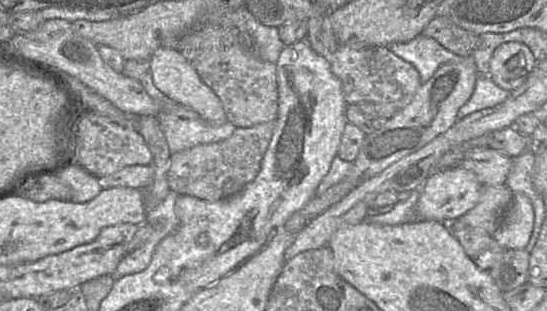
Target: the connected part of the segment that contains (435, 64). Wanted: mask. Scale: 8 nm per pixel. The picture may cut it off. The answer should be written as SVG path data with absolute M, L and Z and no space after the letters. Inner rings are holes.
M423 34L407 42L392 43L383 47L413 65L422 84L430 80L440 66L463 60Z

